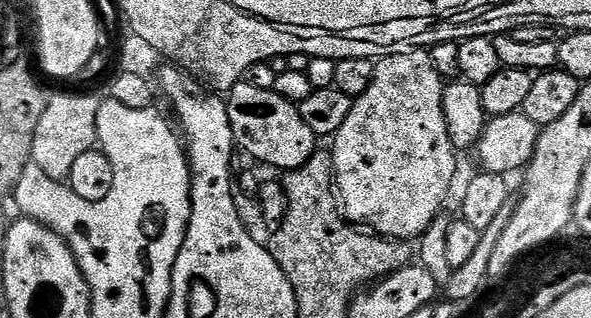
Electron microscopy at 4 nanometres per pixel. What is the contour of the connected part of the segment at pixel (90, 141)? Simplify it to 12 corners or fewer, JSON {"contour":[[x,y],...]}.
{"contour":[[53,94],[32,162],[67,180],[97,146],[101,96]]}

